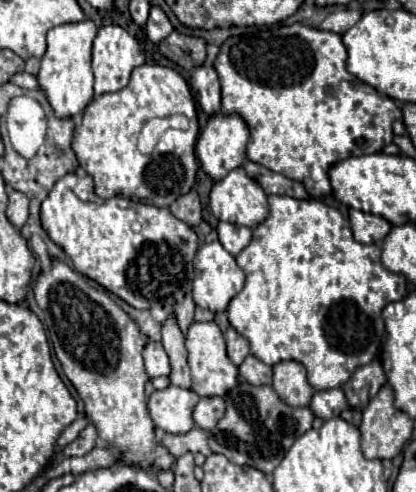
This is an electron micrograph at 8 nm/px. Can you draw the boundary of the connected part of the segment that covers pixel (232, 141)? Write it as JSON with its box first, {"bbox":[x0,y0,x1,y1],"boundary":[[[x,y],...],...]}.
{"bbox":[197,114,249,180],"boundary":[[[213,114],[197,140],[197,158],[211,180],[223,180],[227,172],[245,162],[249,128],[237,114]]]}

